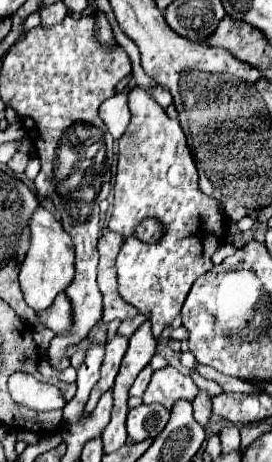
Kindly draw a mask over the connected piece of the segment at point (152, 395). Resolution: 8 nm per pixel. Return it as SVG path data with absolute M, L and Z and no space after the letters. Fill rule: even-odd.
M167 366L163 370L155 370L155 374L143 394L143 402L145 404L159 402L159 404L171 408L175 400L179 400L179 398L193 400L197 396L197 392L199 392L199 388L191 380L191 376L183 376L173 366Z

